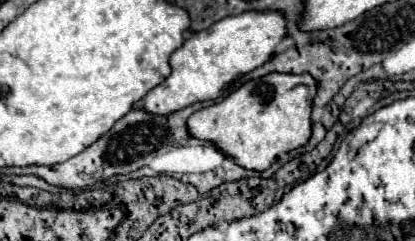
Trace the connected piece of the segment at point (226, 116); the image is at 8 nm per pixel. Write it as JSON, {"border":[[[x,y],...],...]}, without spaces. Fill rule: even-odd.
{"border":[[[269,73],[257,83],[245,83],[223,101],[195,111],[187,119],[189,135],[213,143],[239,167],[265,171],[279,153],[303,147],[311,137],[311,109],[317,83],[311,75]],[[265,89],[265,103],[263,91]]]}

